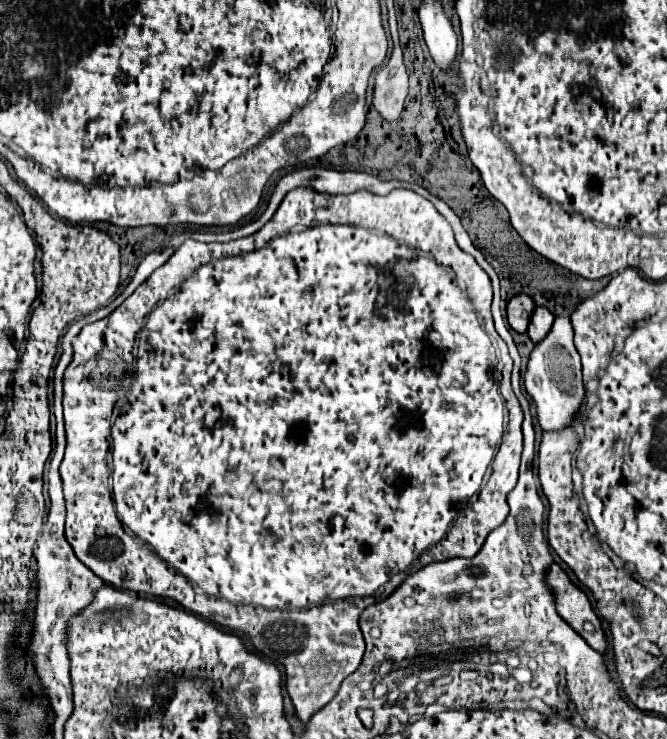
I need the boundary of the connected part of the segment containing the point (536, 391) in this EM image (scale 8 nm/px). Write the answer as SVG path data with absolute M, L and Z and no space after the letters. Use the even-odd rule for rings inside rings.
M567 316L555 318L551 332L541 342L535 344L523 382L527 394L535 402L537 420L543 430L557 430L571 424L579 410L585 390L581 380L581 360L573 344L573 326Z

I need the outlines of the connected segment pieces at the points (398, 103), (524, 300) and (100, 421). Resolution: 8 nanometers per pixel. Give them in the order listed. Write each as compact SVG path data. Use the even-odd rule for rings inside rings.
M391 34L391 38L393 38L393 52L387 66L383 66L375 76L375 94L373 94L373 106L387 122L399 118L409 88L407 70L403 64L403 52L399 46L399 34Z
M517 294L507 304L507 320L515 332L527 332L535 302L527 294Z
M295 188L285 196L277 214L259 232L247 238L225 244L185 240L171 254L169 262L155 270L115 312L85 326L73 342L75 354L63 376L67 450L59 472L67 502L65 538L75 556L105 584L169 598L209 622L223 628L231 626L231 632L245 634L253 648L267 660L273 660L275 650L275 660L284 668L284 684L295 712L301 722L307 722L335 696L339 684L351 674L355 660L359 660L359 616L369 604L383 600L367 596L377 596L381 586L405 570L411 574L437 560L475 556L487 534L501 526L509 514L507 494L517 484L523 450L523 412L511 385L513 360L507 344L495 330L489 310L492 300L489 276L479 268L473 256L457 246L449 222L429 200L403 188L387 196L377 196L367 190L333 196L311 188ZM447 268L451 268L455 276L451 276ZM103 350L111 350L127 366L119 382L116 379L102 384L103 380L87 376L97 368L89 360ZM117 402L119 416L111 424ZM109 434L113 438L111 486L109 466L105 464ZM295 614L299 616L297 640ZM335 640L339 640L339 644L351 644L351 648L335 648ZM347 652L351 652L351 664L347 664Z

